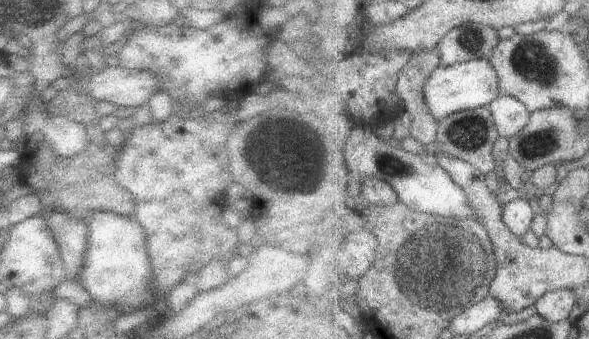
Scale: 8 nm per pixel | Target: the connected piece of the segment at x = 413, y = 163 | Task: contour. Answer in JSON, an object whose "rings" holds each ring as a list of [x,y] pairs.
{"rings":[[[358,126],[351,128],[350,142],[346,146],[348,164],[350,170],[358,176],[376,176],[386,182],[390,182],[398,194],[402,196],[402,202],[406,202],[410,208],[428,212],[428,214],[442,214],[448,218],[460,218],[460,220],[478,220],[478,210],[472,202],[468,192],[460,186],[457,180],[446,168],[440,164],[428,164],[419,154],[413,154],[401,148],[396,148],[380,139],[373,132],[373,127]]]}

